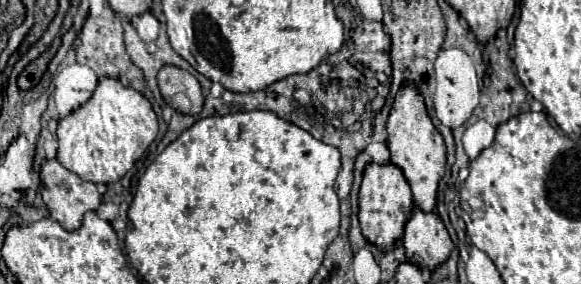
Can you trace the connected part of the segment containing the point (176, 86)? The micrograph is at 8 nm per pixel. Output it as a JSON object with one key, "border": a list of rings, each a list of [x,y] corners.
{"border":[[[163,65],[157,75],[157,81],[165,103],[169,103],[173,109],[189,115],[197,115],[201,111],[201,85],[189,71],[183,71],[175,65]]]}

